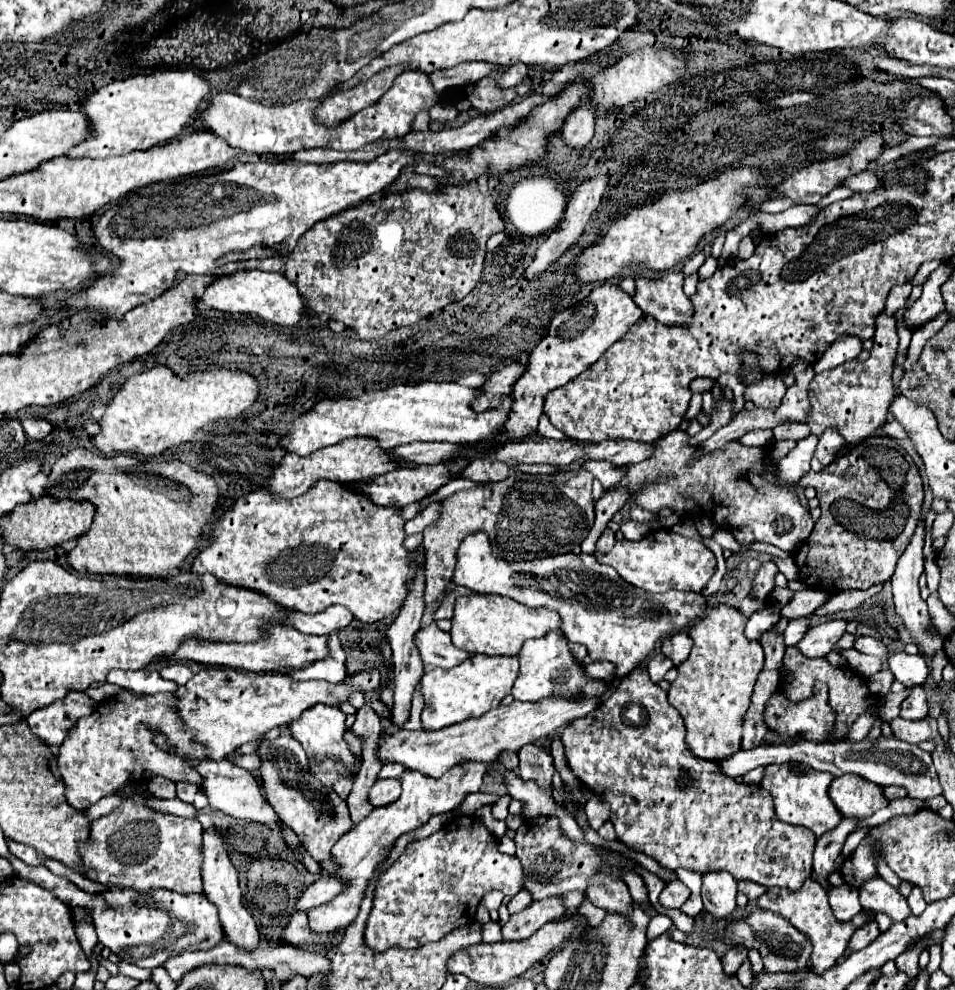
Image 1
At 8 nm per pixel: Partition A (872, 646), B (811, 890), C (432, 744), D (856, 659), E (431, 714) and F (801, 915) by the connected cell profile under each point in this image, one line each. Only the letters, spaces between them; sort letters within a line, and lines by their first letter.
A
B F
C
D
E

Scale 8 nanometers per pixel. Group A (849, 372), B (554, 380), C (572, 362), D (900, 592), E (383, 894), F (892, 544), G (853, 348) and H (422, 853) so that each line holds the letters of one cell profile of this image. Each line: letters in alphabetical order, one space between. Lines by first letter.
A
B C
D
E H
F
G

